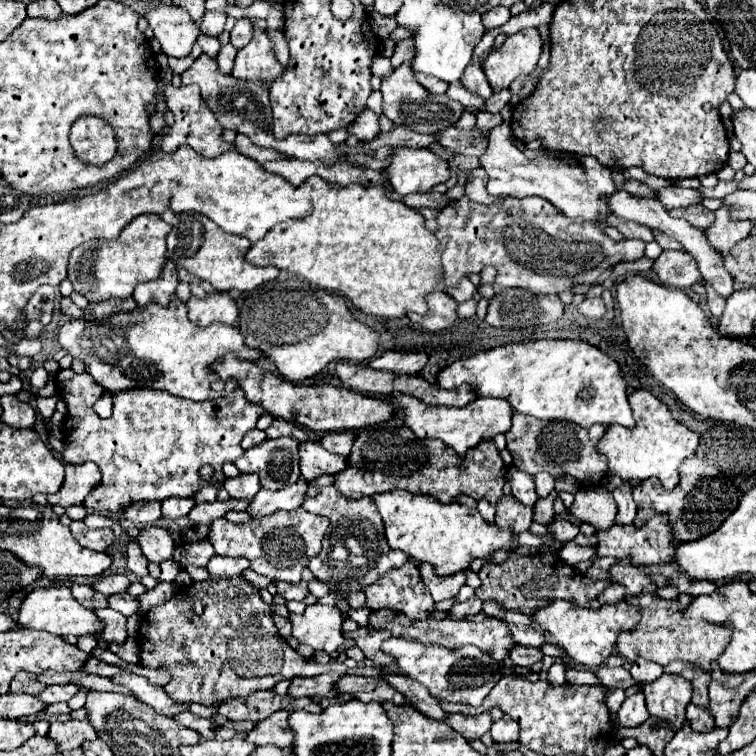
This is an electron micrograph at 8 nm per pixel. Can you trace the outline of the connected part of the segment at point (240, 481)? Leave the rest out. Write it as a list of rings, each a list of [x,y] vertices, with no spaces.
[[[240,474],[236,478],[224,480],[224,490],[238,500],[252,500],[260,490],[260,478],[252,474]]]

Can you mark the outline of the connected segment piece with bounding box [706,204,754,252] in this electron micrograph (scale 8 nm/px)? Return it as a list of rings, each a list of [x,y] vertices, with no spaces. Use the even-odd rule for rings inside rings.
[[[724,204],[716,210],[716,222],[706,230],[706,236],[714,248],[718,248],[720,252],[728,252],[736,242],[752,234],[752,228],[752,220],[732,220],[728,206]]]

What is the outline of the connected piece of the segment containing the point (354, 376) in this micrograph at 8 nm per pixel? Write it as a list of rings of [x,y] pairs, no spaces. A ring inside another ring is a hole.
[[[340,362],[336,366],[336,372],[346,388],[358,390],[358,392],[366,390],[370,394],[380,394],[380,396],[386,396],[384,392],[390,392],[390,388],[396,384],[396,378],[398,378],[396,372],[374,370],[370,366],[350,364],[350,362]]]

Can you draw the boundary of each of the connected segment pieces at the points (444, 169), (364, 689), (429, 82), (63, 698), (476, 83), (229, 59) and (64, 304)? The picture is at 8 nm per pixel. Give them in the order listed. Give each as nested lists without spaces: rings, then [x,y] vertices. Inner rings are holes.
[[[396,148],[390,158],[392,164],[386,168],[390,172],[390,184],[402,196],[428,192],[450,178],[448,162],[430,150]]]
[[[342,676],[338,680],[336,688],[338,688],[338,692],[350,692],[354,698],[360,698],[362,702],[378,700],[378,702],[392,702],[392,704],[410,704],[408,698],[404,698],[394,688],[390,688],[390,684],[380,678]]]
[[[416,74],[416,78],[418,78],[418,82],[420,82],[428,92],[432,92],[432,94],[444,94],[444,92],[446,92],[446,88],[448,88],[448,84],[444,84],[442,80],[436,80],[434,76]]]
[[[76,684],[48,686],[42,694],[38,694],[38,700],[46,702],[46,704],[54,704],[54,702],[68,702],[68,700],[70,700],[78,690],[80,690],[80,686],[76,686]]]
[[[472,62],[472,64],[466,68],[464,78],[462,78],[462,84],[464,84],[470,92],[474,92],[474,94],[478,94],[478,96],[482,96],[482,98],[490,98],[490,96],[492,96],[492,88],[490,88],[490,84],[488,84],[488,80],[486,80],[486,76],[484,76],[482,62]]]
[[[226,44],[226,46],[220,48],[220,52],[218,52],[218,56],[216,56],[216,62],[218,62],[218,66],[220,66],[220,70],[222,70],[224,74],[230,74],[230,72],[232,72],[232,64],[234,64],[236,52],[238,52],[238,50],[236,50],[232,44]]]
[[[62,298],[60,308],[62,308],[62,314],[66,314],[68,318],[84,318],[84,310],[78,308],[70,298]]]

